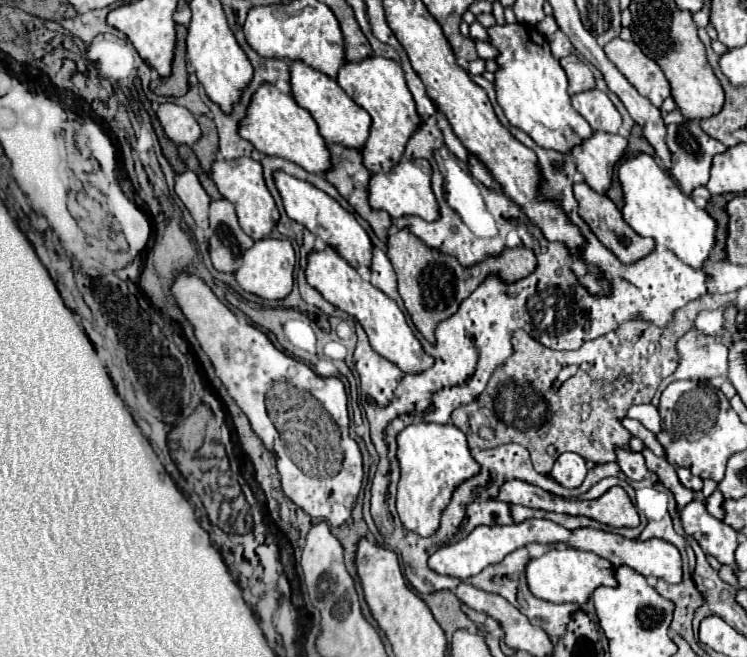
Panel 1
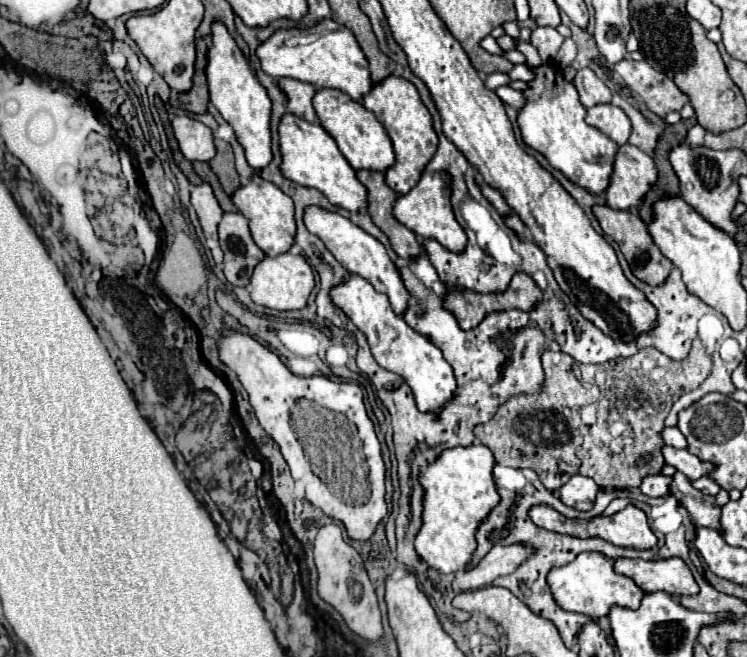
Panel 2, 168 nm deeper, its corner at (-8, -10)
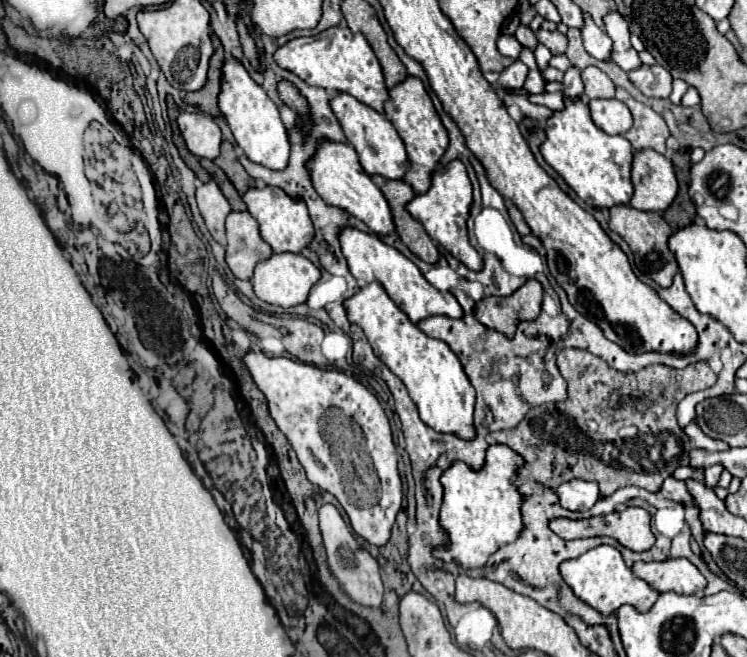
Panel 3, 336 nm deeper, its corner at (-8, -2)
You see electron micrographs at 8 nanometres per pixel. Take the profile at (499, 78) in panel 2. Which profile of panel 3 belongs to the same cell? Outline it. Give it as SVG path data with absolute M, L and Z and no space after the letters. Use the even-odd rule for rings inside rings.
M515 61L513 65L509 65L507 69L503 69L503 71L499 73L497 85L499 85L499 87L519 89L519 87L523 87L525 77L527 77L527 65L523 65L521 61Z

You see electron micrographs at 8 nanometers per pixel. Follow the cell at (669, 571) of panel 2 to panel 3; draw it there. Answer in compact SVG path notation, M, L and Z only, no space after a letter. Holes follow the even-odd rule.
M665 559L651 563L637 561L631 571L659 593L675 591L681 595L693 595L697 591L701 593L707 585L707 579L689 559Z

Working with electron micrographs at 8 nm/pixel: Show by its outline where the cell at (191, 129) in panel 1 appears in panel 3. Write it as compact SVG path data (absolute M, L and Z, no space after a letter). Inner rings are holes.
M179 113L177 123L187 143L187 149L195 157L215 159L219 155L221 129L211 117L203 113Z

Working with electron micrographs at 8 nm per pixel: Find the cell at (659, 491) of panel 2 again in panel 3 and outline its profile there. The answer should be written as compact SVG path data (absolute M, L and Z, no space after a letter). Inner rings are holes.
M667 477L659 489L659 495L665 497L665 499L673 499L673 501L679 501L683 505L693 505L693 499L685 487L683 481L675 479L675 477Z

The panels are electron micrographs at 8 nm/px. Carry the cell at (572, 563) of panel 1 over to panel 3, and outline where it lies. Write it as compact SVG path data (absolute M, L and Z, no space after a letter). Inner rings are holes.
M599 545L575 559L567 559L559 565L559 571L563 581L573 589L575 597L597 609L601 615L611 615L625 603L633 605L637 611L649 611L659 597L659 591L633 575L633 571L623 563L621 553L611 545Z

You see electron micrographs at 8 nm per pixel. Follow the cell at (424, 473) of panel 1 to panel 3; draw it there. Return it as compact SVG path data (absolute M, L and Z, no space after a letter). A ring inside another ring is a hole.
M489 445L485 463L479 471L473 471L463 461L453 461L441 473L443 503L439 513L439 525L447 533L447 543L433 549L433 557L443 563L457 563L463 569L483 567L487 557L501 545L517 539L521 531L521 495L515 491L511 479L523 459L507 445Z

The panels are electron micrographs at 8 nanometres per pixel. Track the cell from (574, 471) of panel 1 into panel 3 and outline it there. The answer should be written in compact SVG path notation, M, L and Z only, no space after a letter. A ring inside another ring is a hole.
M571 479L567 483L561 483L555 493L559 495L561 505L569 511L587 511L599 499L597 483L585 479Z

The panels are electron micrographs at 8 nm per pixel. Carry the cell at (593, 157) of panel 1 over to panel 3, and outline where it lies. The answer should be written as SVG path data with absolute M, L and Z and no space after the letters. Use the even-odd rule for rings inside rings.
M651 149L633 153L631 183L633 197L629 201L629 207L633 209L661 213L677 195L677 179L671 159Z

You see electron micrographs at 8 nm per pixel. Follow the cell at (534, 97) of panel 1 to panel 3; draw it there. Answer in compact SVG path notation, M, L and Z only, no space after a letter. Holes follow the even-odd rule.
M563 97L565 109L553 111L553 115L543 123L545 139L541 143L541 153L545 161L567 181L567 185L593 207L609 209L613 205L627 205L631 187L631 159L633 149L621 135L607 135L589 117L589 107L581 97Z

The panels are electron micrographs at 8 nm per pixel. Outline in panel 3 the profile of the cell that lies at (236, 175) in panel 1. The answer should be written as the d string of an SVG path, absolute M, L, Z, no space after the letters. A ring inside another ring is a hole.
M251 187L245 191L243 201L247 205L247 211L253 215L253 219L259 223L261 237L271 245L273 253L301 253L313 239L313 225L307 213L307 207L301 197L291 197L279 187Z

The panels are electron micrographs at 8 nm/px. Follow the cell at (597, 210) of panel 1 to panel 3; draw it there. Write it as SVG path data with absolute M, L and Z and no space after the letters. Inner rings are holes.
M613 205L609 207L609 229L619 233L627 241L635 257L635 265L643 275L651 277L661 287L669 287L673 283L673 275L679 269L675 257L667 247L667 237L673 233L673 229L665 223L665 219L657 211L639 211L629 205Z

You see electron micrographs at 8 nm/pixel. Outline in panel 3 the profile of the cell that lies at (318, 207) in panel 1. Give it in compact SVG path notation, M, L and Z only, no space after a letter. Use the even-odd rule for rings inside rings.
M343 227L339 231L339 243L341 243L341 251L347 259L349 271L351 275L359 281L359 285L371 283L371 281L379 281L387 295L393 299L393 303L407 313L407 317L417 323L419 319L431 317L431 315L447 315L447 317L461 317L463 309L457 303L457 299L451 293L441 293L437 291L417 269L415 263L411 263L407 257L403 257L395 247L383 243L377 235L373 233L365 233L359 231L355 227Z

